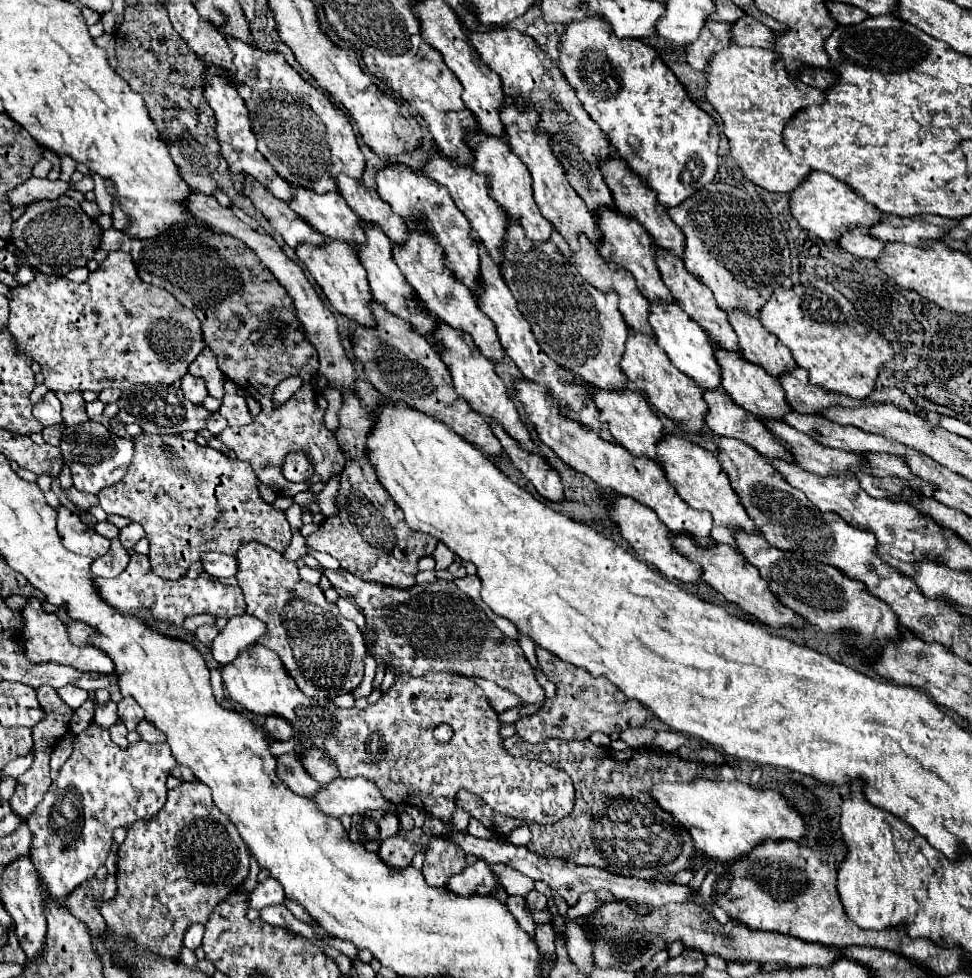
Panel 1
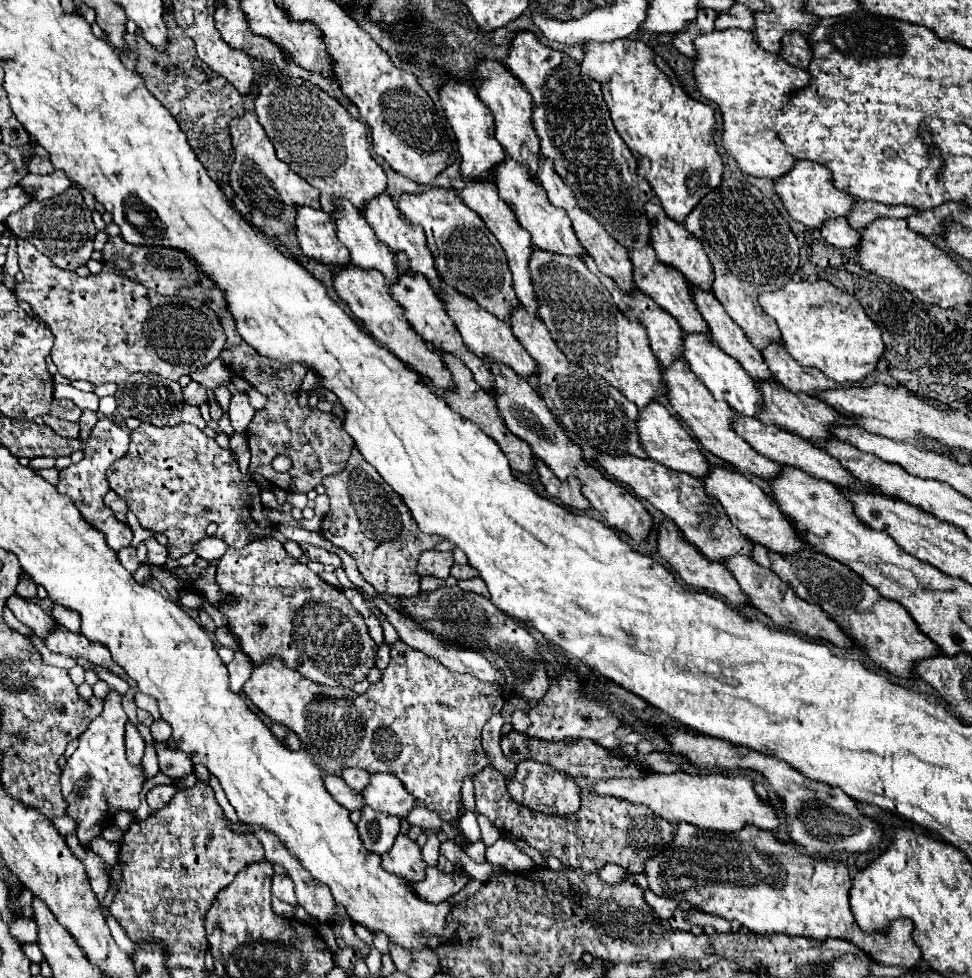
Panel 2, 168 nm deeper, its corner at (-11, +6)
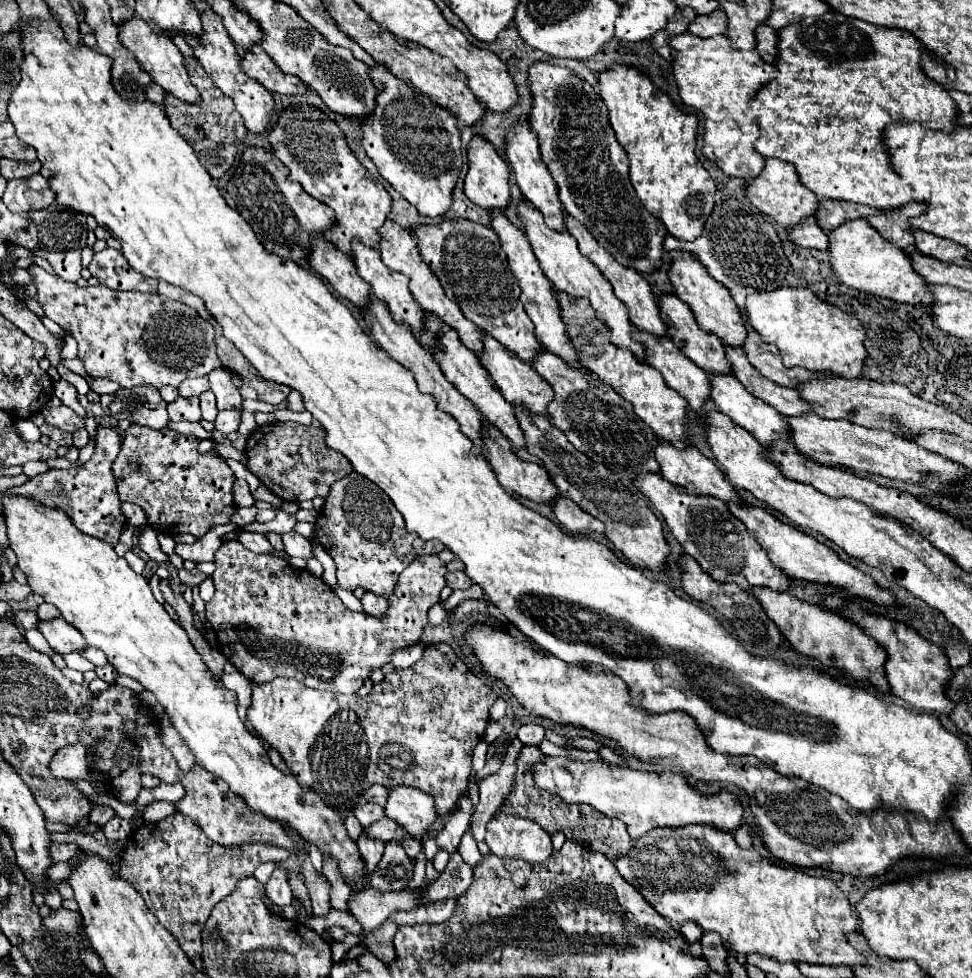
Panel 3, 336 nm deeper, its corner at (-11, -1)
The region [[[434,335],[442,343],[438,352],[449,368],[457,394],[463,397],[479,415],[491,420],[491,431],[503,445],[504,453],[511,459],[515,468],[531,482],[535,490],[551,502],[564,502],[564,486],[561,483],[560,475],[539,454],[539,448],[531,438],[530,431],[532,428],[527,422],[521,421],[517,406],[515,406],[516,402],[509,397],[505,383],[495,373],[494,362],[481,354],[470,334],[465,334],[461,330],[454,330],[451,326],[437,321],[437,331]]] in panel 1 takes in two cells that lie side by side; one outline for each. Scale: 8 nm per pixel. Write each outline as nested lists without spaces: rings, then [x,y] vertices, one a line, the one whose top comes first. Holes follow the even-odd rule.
[[[437,321],[437,331],[434,335],[442,343],[442,347],[438,348],[438,352],[449,368],[457,394],[463,397],[479,415],[498,422],[523,450],[538,454],[539,448],[531,438],[531,426],[527,422],[521,421],[517,406],[515,406],[516,402],[509,397],[505,383],[495,373],[494,362],[481,354],[477,345],[473,342],[473,337],[461,330],[454,330],[451,326],[447,326],[447,324],[440,321]]]
[[[490,421],[491,431],[494,436],[503,445],[503,451],[511,459],[525,478],[531,482],[535,490],[543,498],[551,500],[551,502],[564,502],[565,493],[564,486],[561,483],[560,475],[556,469],[538,453],[526,452],[514,438],[511,438],[507,431],[501,427],[498,422]]]

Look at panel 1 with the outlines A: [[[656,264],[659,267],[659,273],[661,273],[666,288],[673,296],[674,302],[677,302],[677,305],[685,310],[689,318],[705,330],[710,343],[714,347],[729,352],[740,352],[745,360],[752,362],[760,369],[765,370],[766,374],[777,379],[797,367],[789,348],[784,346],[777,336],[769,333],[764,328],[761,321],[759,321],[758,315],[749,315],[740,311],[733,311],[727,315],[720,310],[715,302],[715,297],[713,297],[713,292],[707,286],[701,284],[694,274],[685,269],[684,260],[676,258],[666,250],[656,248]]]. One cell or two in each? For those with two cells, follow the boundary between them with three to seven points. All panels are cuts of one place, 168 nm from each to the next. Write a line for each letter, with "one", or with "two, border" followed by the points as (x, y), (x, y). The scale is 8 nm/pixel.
A: two, border (728, 315), (728, 322), (736, 334), (740, 351)

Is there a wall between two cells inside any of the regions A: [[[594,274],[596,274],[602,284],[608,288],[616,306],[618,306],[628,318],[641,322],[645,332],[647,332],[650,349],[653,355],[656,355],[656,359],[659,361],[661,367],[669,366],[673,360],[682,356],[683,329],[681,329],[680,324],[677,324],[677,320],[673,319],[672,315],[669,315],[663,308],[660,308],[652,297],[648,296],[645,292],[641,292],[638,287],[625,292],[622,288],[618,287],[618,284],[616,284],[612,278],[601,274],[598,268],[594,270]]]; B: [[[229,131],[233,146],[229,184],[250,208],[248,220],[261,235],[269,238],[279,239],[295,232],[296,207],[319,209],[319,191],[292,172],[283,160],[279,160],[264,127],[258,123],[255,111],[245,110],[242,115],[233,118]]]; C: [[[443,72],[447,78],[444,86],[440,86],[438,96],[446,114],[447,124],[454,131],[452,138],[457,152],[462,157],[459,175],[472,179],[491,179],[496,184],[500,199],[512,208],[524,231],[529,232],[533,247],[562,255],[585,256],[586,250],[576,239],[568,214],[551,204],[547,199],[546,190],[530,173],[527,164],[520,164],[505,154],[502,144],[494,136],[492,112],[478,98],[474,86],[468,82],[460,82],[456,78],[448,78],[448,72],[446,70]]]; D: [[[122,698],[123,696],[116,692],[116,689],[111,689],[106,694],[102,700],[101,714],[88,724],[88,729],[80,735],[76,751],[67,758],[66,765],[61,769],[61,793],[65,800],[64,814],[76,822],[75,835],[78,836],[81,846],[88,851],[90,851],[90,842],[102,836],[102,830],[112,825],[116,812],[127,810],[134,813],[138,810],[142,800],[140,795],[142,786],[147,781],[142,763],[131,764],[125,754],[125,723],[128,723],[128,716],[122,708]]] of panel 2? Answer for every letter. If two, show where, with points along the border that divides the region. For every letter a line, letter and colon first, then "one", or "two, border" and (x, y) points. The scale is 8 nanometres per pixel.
A: one
B: one
C: two, border (506, 157), (490, 170), (492, 179)
D: one

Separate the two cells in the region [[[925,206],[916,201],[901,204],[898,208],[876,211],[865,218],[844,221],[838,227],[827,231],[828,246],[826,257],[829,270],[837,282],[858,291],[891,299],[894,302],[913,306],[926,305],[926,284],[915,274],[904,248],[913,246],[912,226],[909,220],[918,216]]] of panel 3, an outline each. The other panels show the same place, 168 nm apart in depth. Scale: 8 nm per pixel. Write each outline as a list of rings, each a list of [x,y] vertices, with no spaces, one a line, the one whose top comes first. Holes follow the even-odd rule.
[[[916,201],[901,204],[898,208],[887,208],[876,211],[873,215],[865,216],[865,222],[872,226],[873,230],[880,234],[893,246],[904,250],[913,246],[912,226],[909,220],[912,216],[918,216],[923,212],[925,206]]]
[[[865,218],[844,221],[838,227],[827,231],[827,234],[828,246],[825,255],[829,260],[829,270],[837,282],[894,302],[913,306],[926,305],[925,281],[912,270],[908,255],[881,238],[880,234],[865,222]]]

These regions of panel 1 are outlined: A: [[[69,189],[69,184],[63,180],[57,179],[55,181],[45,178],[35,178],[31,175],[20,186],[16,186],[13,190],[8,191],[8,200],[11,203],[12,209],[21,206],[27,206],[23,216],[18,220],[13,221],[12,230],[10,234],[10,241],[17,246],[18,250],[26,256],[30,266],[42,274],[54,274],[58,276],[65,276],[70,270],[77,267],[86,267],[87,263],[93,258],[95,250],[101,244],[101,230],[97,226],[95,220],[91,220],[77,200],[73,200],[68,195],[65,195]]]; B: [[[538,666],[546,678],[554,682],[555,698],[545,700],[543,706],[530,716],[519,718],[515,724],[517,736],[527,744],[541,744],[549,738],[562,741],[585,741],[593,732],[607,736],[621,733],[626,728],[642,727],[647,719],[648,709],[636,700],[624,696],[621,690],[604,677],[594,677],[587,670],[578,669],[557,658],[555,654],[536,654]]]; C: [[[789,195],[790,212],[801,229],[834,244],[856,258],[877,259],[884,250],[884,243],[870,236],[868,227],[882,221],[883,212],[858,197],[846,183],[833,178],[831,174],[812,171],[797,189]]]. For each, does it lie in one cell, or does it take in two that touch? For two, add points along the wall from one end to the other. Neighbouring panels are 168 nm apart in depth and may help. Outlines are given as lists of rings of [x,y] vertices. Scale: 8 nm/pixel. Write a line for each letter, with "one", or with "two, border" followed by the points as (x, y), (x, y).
A: two, border (64, 195), (55, 199), (40, 199), (28, 204)
B: one
C: two, border (867, 228), (861, 226), (846, 229), (835, 241)

